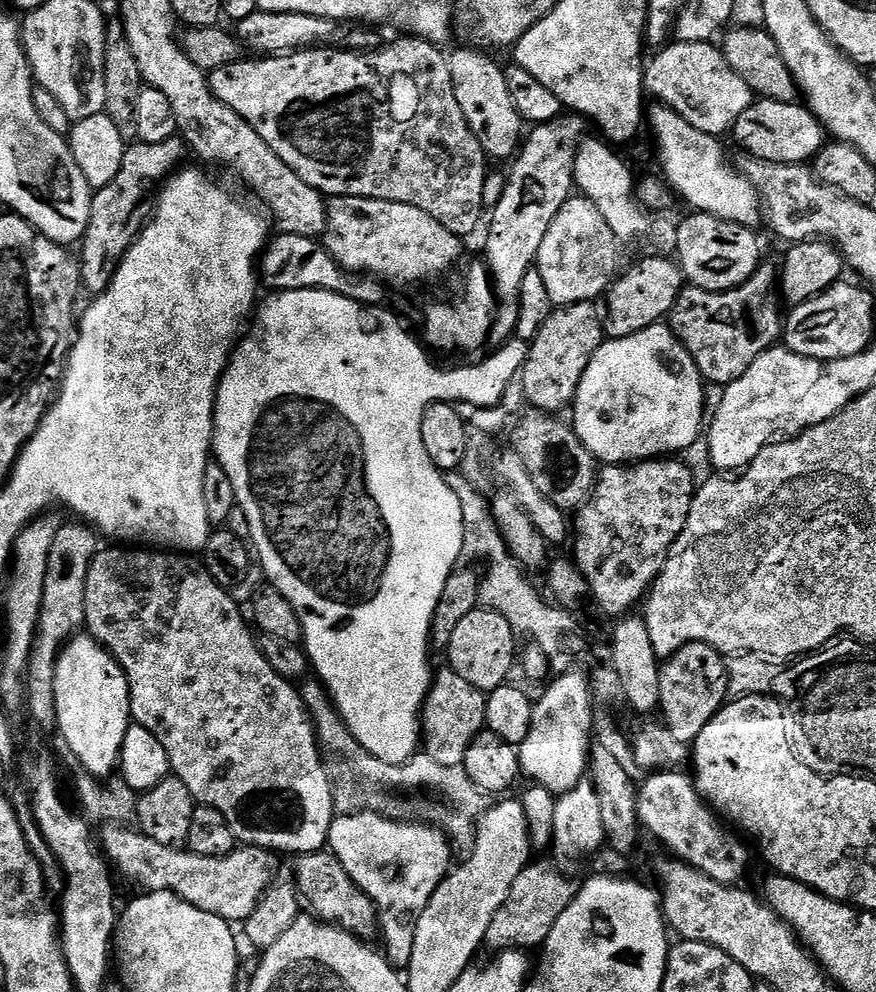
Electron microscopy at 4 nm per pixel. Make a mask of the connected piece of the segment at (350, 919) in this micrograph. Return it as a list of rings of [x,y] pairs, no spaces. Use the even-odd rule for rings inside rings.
[[[331,851],[306,852],[297,860],[300,861],[296,864],[295,887],[306,901],[307,907],[309,904],[313,908],[311,911],[319,919],[361,938],[377,935],[376,907],[373,906],[372,899],[346,874],[346,870],[336,861]]]

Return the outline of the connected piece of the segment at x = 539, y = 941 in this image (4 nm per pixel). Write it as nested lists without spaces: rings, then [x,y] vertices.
[[[529,863],[520,871],[518,878],[514,878],[506,902],[502,902],[498,914],[494,914],[486,930],[484,944],[495,950],[539,949],[547,940],[554,922],[558,922],[560,915],[576,897],[577,891],[577,885],[572,885],[554,865]]]

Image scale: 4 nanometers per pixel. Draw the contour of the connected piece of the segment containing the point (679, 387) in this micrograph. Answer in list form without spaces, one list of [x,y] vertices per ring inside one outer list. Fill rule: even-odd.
[[[661,322],[626,338],[605,339],[582,374],[582,382],[570,408],[570,424],[586,450],[605,465],[664,458],[669,454],[680,454],[676,452],[690,447],[699,436],[701,439],[706,424],[705,391],[706,384],[694,358],[690,358],[686,346],[682,346],[667,323]]]

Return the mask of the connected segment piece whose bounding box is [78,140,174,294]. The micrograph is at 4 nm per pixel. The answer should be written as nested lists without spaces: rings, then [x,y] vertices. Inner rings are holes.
[[[172,140],[157,144],[133,143],[125,151],[122,170],[114,174],[114,182],[110,182],[93,195],[90,222],[79,245],[80,252],[78,251],[80,283],[87,291],[89,288],[92,294],[99,294],[108,289],[108,283],[116,273],[116,265],[120,263],[129,246],[136,241],[138,230],[143,228],[149,219],[150,201],[161,179],[160,174],[167,173],[166,165],[172,160],[173,146]],[[152,187],[154,187],[153,192]],[[148,199],[150,199],[149,204]]]

